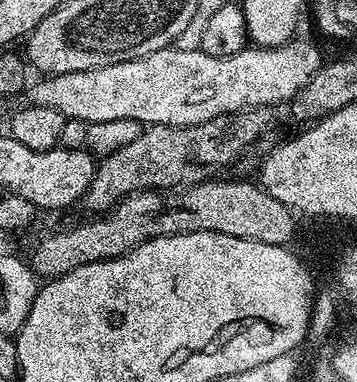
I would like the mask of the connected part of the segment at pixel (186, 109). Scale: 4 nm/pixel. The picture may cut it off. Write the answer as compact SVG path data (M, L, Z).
M293 38L280 47L247 46L229 57L215 57L200 49L180 50L169 46L154 50L142 58L126 62L114 62L110 66L98 66L98 70L74 70L74 74L58 74L40 78L37 84L26 88L27 106L50 106L69 120L83 120L86 124L111 122L115 119L137 119L145 126L161 124L185 128L218 118L222 114L240 112L244 108L266 108L284 106L297 96L314 78L322 66L320 52L312 44Z

